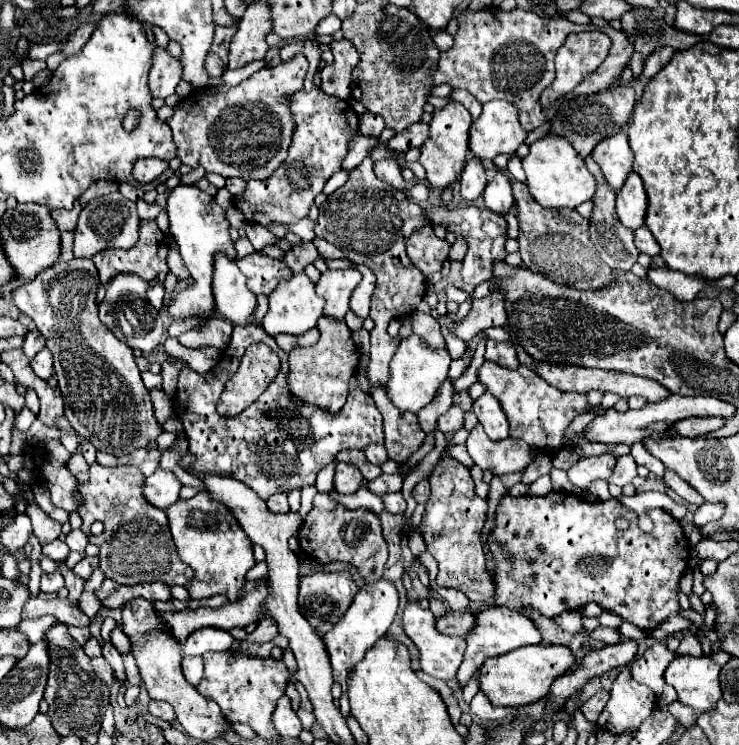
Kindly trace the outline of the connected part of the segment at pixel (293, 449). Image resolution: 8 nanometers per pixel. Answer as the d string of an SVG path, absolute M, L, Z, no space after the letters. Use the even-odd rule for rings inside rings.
M234 327L232 341L224 349L222 359L208 373L196 373L184 367L178 377L178 389L174 393L174 413L182 421L188 451L194 455L190 467L192 475L220 475L232 477L248 485L256 495L268 499L274 493L288 493L292 489L302 489L314 485L318 471L332 463L334 455L344 449L364 449L370 443L382 443L382 415L372 403L372 397L362 391L358 377L350 377L350 395L346 405L338 413L328 413L316 405L296 399L288 385L288 353L276 351L280 355L282 367L270 387L256 399L244 413L236 417L222 417L216 411L220 393L236 371L244 349L254 341L264 341L272 349L276 341L262 331L262 327Z

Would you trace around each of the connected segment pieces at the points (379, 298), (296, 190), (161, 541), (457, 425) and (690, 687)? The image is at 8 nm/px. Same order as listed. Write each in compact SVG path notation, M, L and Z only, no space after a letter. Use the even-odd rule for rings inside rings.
M366 157L350 171L350 179L326 199L326 203L320 207L314 233L342 249L350 261L370 267L376 275L376 289L370 305L370 317L374 319L376 327L370 333L368 377L372 383L386 385L390 371L388 363L400 343L396 337L392 339L386 333L386 327L392 319L414 313L416 305L426 295L426 277L408 259L404 243L408 235L416 231L416 227L428 225L428 221L422 215L424 209L416 205L404 191L398 191L392 185L376 179L372 165L372 159Z
M316 39L292 41L280 49L280 59L288 61L294 53L304 53L310 61L310 71L304 79L304 87L298 93L290 95L290 111L294 115L294 137L288 149L288 157L280 163L280 167L264 181L248 181L244 193L234 197L234 205L244 213L250 223L266 225L268 221L276 221L282 225L296 223L308 215L314 197L324 189L324 183L342 169L342 161L348 155L350 143L358 135L360 119L352 111L348 101L326 95L314 85L316 65L322 61L320 43Z
M92 465L92 479L88 483L78 483L80 507L78 515L84 525L82 531L88 533L88 541L100 547L100 569L104 577L118 585L138 585L144 581L162 581L166 585L184 585L192 579L190 567L180 563L176 547L170 537L166 513L144 503L142 497L144 475L136 467L102 467ZM94 521L104 523L102 535L92 535L90 525Z
M452 405L444 415L438 419L438 429L442 433L456 433L464 425L464 409L458 405Z
M676 655L664 671L664 679L676 689L678 701L698 713L710 711L722 699L718 675L720 665L710 657L692 655Z

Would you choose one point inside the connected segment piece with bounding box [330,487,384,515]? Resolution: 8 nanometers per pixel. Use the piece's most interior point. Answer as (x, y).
(363, 499)

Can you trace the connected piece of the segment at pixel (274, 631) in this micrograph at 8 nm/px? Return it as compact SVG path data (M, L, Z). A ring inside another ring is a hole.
M262 617L258 621L258 627L246 637L246 641L252 643L268 643L278 635L278 623L272 617Z

